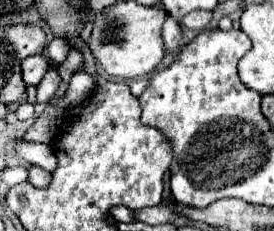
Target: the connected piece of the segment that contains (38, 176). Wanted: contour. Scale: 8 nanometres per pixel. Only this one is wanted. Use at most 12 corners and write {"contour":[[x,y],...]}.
{"contour":[[29,166],[27,182],[37,188],[47,186],[51,174],[41,166]]}

